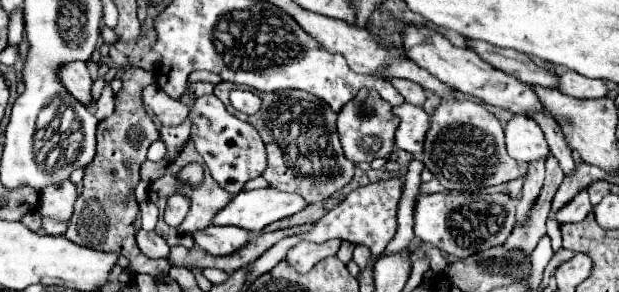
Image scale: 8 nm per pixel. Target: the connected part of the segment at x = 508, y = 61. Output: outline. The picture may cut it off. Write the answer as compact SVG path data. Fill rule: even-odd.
M467 39L467 47L473 49L475 53L479 53L481 59L489 61L493 67L497 67L497 69L501 69L501 71L505 71L529 85L559 89L559 71L537 67L523 53L517 53L513 49L493 47L485 41L475 41L475 39Z

